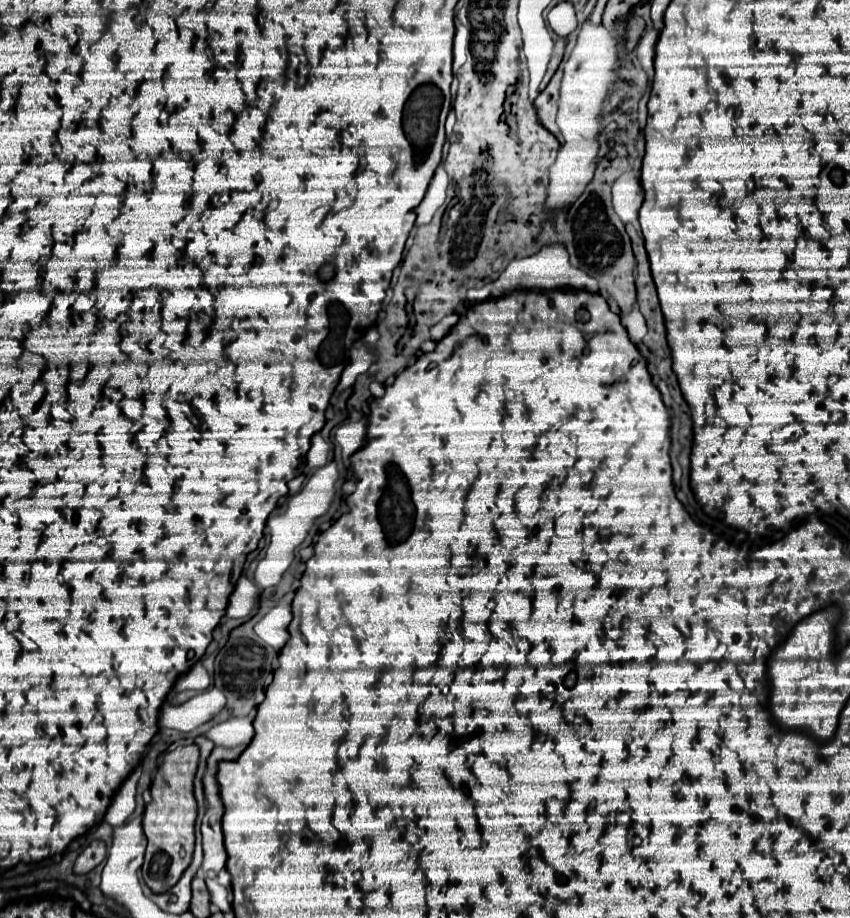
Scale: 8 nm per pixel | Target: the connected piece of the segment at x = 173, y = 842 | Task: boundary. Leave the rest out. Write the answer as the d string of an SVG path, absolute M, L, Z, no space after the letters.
M197 744L173 746L171 750L161 754L159 772L151 784L151 802L145 806L143 814L143 830L149 840L145 862L141 866L143 880L155 892L165 892L169 886L181 878L185 866L191 862L193 844L195 844L195 816L197 804L193 798L193 776L199 762Z

